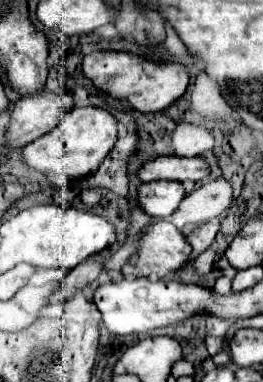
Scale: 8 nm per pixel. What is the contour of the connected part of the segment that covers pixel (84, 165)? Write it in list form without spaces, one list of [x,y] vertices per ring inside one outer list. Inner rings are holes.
[[[93,106],[73,108],[61,118],[61,122],[51,132],[47,132],[45,136],[37,138],[35,142],[23,148],[23,162],[27,168],[47,176],[59,188],[67,188],[67,180],[77,180],[95,174],[103,158],[113,148],[115,140],[117,140],[117,120],[107,110]]]

